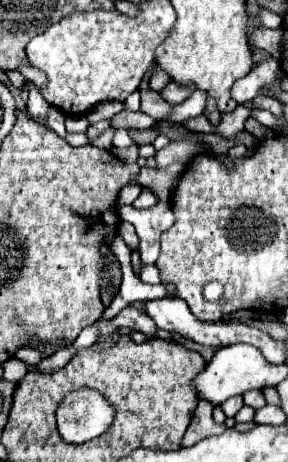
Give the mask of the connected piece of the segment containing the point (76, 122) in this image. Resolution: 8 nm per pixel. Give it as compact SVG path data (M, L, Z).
M86 115L67 116L65 121L66 131L69 133L85 132L90 123L85 117Z

